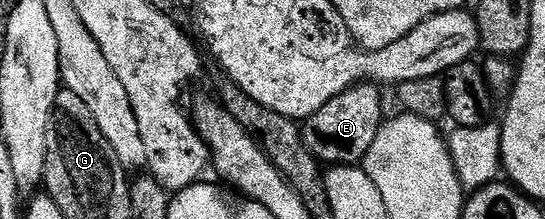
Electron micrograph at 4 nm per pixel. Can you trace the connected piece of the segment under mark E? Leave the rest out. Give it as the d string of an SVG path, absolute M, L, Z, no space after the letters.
M359 83L333 101L321 105L321 109L317 109L317 113L313 113L301 127L311 156L323 165L355 165L362 162L385 122L380 91L376 84Z

